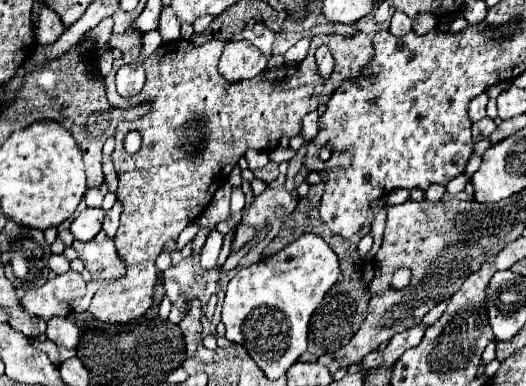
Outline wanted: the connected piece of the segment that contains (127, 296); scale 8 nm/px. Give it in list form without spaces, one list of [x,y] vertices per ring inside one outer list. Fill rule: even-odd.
[[[355,33],[353,37],[317,35],[317,37],[311,39],[309,53],[307,53],[305,61],[301,61],[301,65],[285,65],[285,67],[281,67],[281,69],[277,69],[277,71],[267,69],[267,71],[263,71],[257,79],[245,79],[245,81],[241,81],[241,83],[229,83],[229,81],[221,79],[221,75],[219,75],[219,71],[217,71],[217,61],[219,61],[219,57],[221,57],[223,45],[225,45],[225,43],[221,43],[221,41],[217,41],[217,39],[211,39],[209,43],[201,45],[201,47],[193,45],[191,41],[163,43],[163,45],[151,55],[151,59],[147,57],[147,59],[143,61],[143,67],[145,67],[145,73],[147,73],[147,83],[145,83],[143,91],[141,91],[139,95],[135,95],[135,97],[139,97],[139,101],[135,101],[135,103],[149,101],[153,107],[151,107],[151,111],[149,111],[145,117],[141,117],[141,119],[137,119],[137,121],[123,121],[123,123],[119,123],[119,127],[117,127],[117,131],[115,131],[115,141],[117,141],[117,145],[115,145],[115,151],[113,151],[113,155],[111,155],[111,159],[113,159],[113,163],[115,163],[115,169],[117,169],[117,175],[119,175],[119,189],[115,191],[115,195],[117,195],[117,201],[119,201],[121,207],[123,207],[123,213],[121,213],[121,227],[119,227],[119,231],[117,231],[117,235],[115,235],[115,247],[117,247],[117,255],[125,261],[127,271],[125,271],[125,275],[123,275],[119,281],[111,283],[111,285],[105,287],[105,289],[99,289],[99,291],[95,293],[95,297],[93,297],[91,305],[89,305],[89,313],[91,313],[95,319],[107,321],[107,323],[127,323],[127,321],[131,321],[131,319],[137,319],[137,317],[145,315],[147,309],[149,309],[151,303],[153,303],[153,289],[155,289],[155,281],[157,281],[157,269],[155,269],[155,259],[157,259],[157,255],[163,251],[163,245],[165,245],[169,239],[177,239],[179,233],[203,213],[203,209],[211,203],[213,193],[227,181],[231,169],[237,165],[237,161],[241,159],[241,155],[245,155],[247,149],[259,149],[259,151],[265,149],[265,151],[271,151],[271,149],[277,147],[277,143],[279,143],[279,139],[281,139],[283,135],[287,135],[287,137],[299,135],[301,119],[303,119],[309,111],[315,111],[319,105],[327,103],[329,97],[333,95],[333,91],[337,91],[337,87],[339,87],[345,79],[357,79],[357,77],[363,73],[363,69],[365,69],[365,67],[371,63],[371,59],[373,59],[373,43],[371,43],[371,39],[369,39],[365,33]],[[323,43],[331,49],[331,53],[333,53],[333,57],[335,57],[335,71],[333,71],[333,75],[331,75],[329,79],[323,79],[323,77],[317,73],[317,65],[315,65],[315,51],[317,51],[317,47],[323,45]],[[129,131],[139,131],[139,133],[141,133],[141,139],[143,139],[141,149],[139,149],[135,155],[129,155],[129,153],[123,149],[123,139],[125,139],[125,135],[127,135]]]

